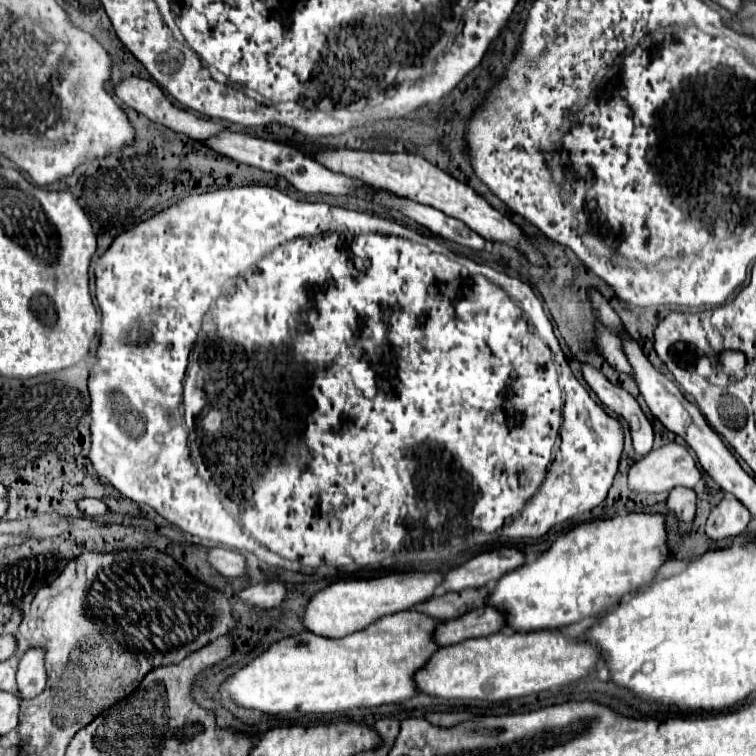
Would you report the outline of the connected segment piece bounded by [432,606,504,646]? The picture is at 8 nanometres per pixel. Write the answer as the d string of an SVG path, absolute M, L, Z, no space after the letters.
M482 606L482 608L476 608L468 614L464 614L462 618L442 620L434 628L432 640L438 646L450 646L450 644L458 644L466 638L478 638L478 636L492 634L500 628L504 628L502 614L496 608Z

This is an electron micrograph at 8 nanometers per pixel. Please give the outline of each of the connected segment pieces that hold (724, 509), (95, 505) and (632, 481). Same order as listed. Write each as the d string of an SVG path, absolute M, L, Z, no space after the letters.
M724 496L724 500L712 510L706 522L706 534L712 540L726 540L736 538L744 532L750 522L750 514L740 502L732 496Z
M84 498L78 502L78 508L80 512L86 516L86 518L98 518L102 514L108 512L108 506L102 502L102 500L94 500L94 498Z
M668 444L658 450L652 450L642 460L634 462L628 470L628 488L634 494L658 494L658 492L670 492L676 486L694 488L696 482L702 478L702 474L696 468L694 458L686 450L686 446L680 444Z

